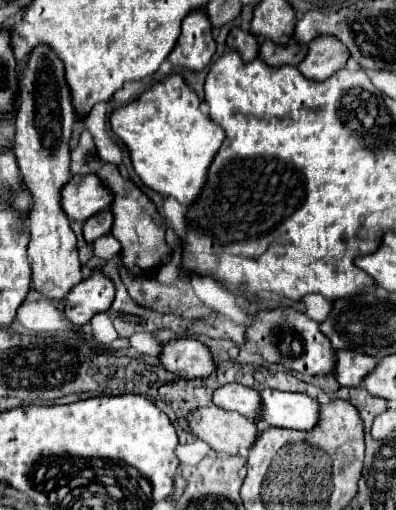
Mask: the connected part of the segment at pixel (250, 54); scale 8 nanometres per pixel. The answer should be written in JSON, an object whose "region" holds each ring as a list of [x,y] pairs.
{"region":[[[233,27],[227,37],[227,49],[235,49],[241,53],[243,61],[249,63],[259,55],[259,41],[253,33],[243,31],[241,27]]]}

